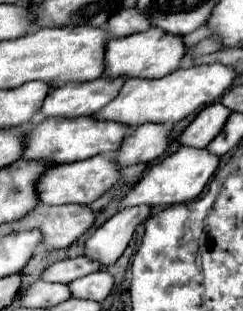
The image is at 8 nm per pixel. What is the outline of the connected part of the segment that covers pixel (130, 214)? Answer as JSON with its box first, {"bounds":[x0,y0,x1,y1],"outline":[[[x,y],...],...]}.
{"bounds":[84,205,148,267],"outline":[[[148,205],[118,211],[90,235],[90,239],[84,245],[84,257],[90,257],[90,261],[98,261],[102,267],[114,265],[128,247],[136,225],[142,223],[148,215]]]}

